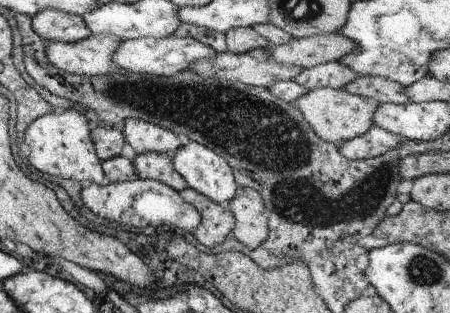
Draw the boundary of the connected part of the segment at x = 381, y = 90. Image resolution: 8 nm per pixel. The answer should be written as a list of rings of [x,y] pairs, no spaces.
[[[363,76],[358,77],[349,82],[344,90],[353,95],[368,97],[377,100],[380,104],[394,103],[406,104],[410,103],[406,90],[399,82],[382,78],[381,76]]]

